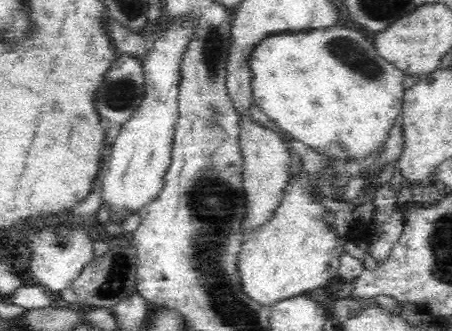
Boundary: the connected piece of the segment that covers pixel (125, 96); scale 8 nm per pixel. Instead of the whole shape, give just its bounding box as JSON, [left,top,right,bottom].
[94,54,144,131]

